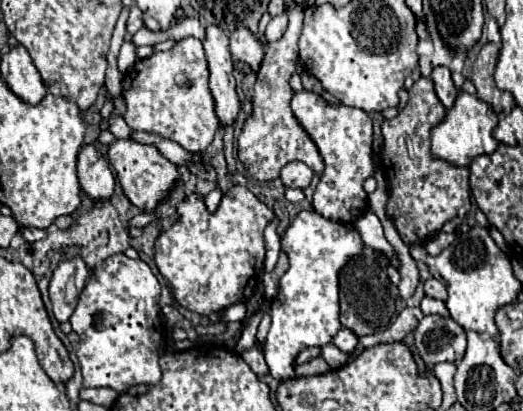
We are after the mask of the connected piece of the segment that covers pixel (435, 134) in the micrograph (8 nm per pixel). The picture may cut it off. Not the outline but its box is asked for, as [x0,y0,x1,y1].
[431,91,497,167]

